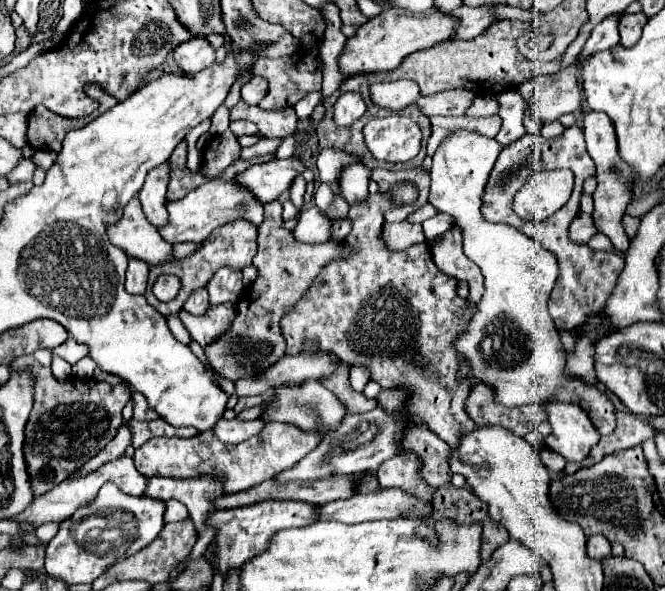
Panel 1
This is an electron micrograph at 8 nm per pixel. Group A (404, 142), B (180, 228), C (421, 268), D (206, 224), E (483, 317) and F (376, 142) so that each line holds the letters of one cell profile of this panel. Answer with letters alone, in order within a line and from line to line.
A F
B D
C
E

